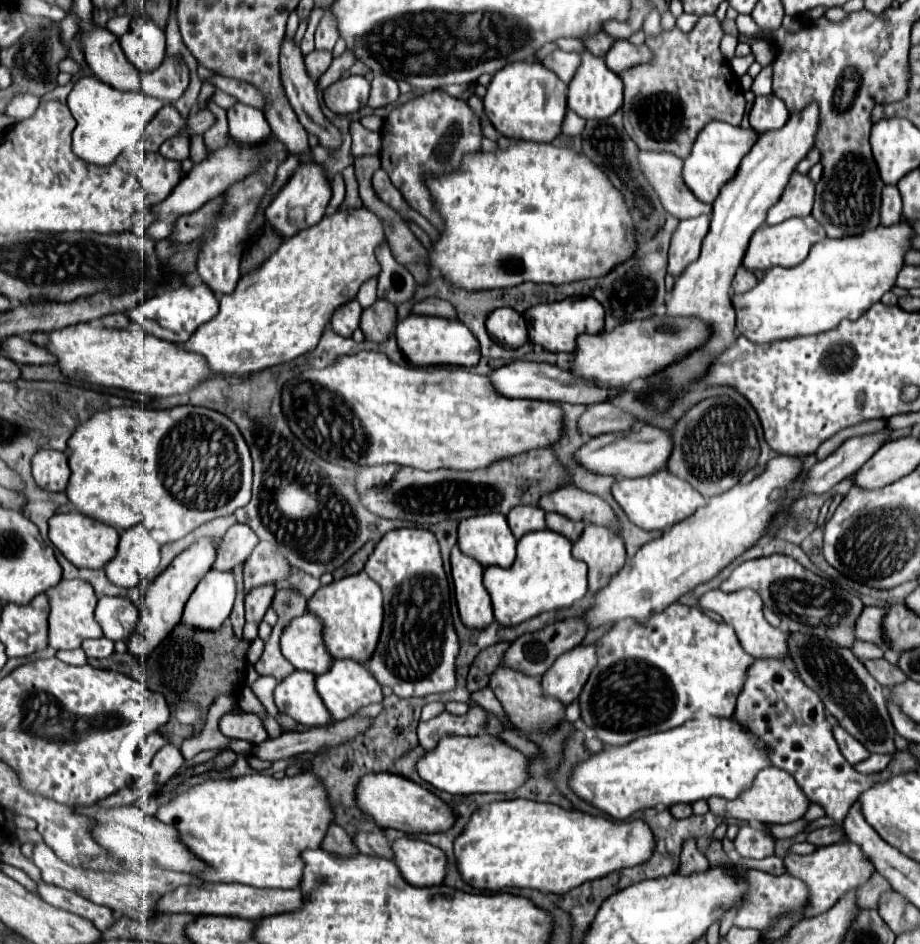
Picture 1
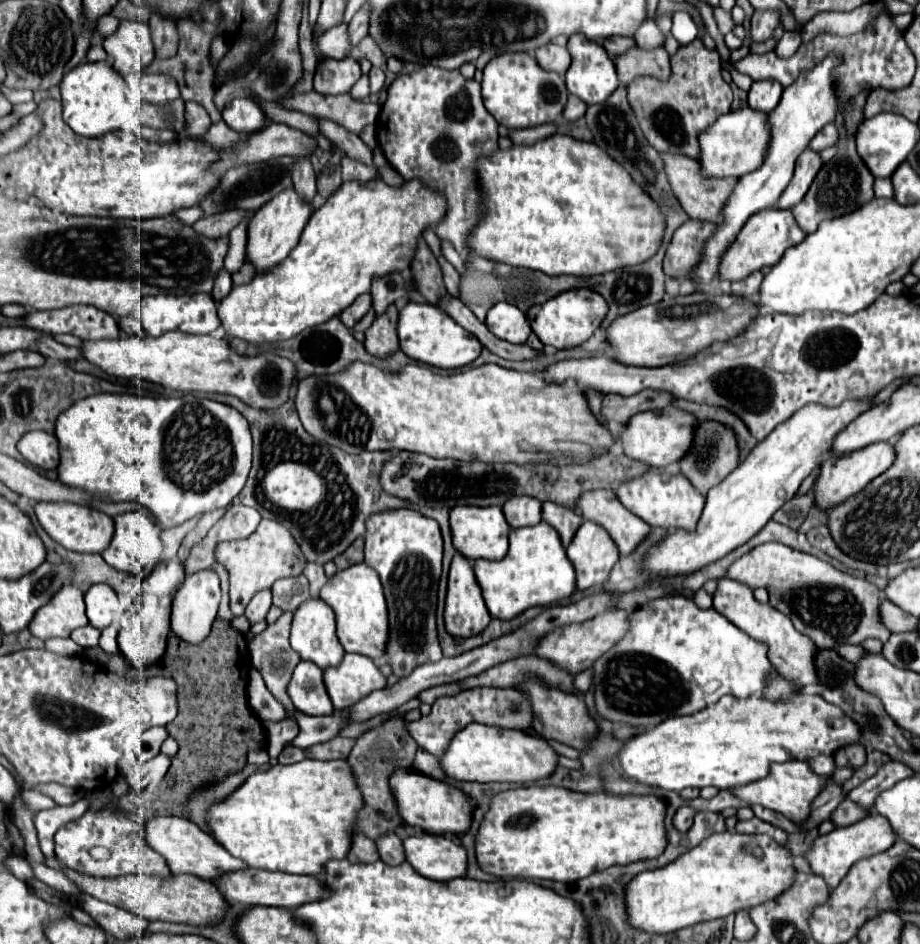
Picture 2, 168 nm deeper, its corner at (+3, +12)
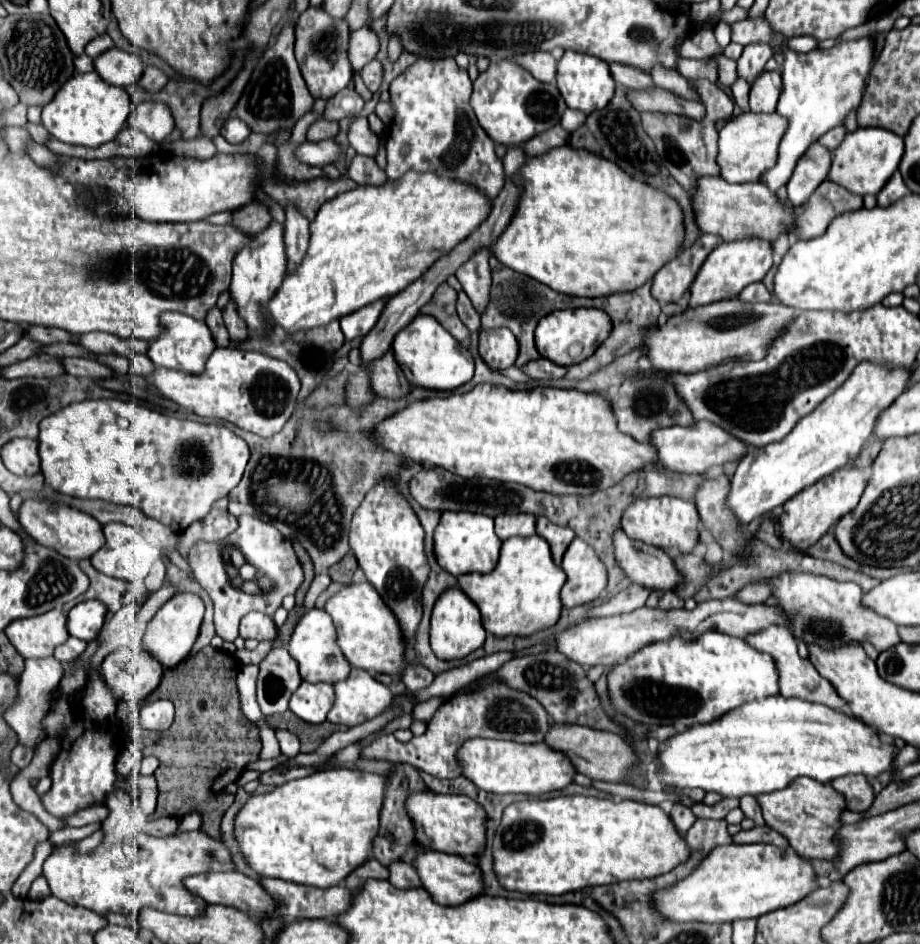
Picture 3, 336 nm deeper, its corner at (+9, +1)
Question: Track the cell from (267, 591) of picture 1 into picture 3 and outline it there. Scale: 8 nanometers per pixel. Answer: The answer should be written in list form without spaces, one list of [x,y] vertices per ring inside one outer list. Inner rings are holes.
[[[249,612],[245,620],[241,620],[239,626],[241,638],[253,638],[253,640],[273,640],[277,636],[277,626],[271,616],[261,612]]]

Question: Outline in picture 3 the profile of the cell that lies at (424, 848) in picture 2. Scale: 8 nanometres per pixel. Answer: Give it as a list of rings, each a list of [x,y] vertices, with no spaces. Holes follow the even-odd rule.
[[[427,850],[427,852],[417,856],[413,866],[417,868],[417,872],[421,876],[423,888],[433,896],[433,900],[437,904],[459,906],[459,904],[465,904],[465,900],[471,900],[471,898],[483,894],[483,874],[481,874],[481,868],[471,864],[471,862],[467,862],[461,856]]]

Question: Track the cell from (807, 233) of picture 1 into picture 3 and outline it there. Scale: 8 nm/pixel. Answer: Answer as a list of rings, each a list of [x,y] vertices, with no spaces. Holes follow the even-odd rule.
[[[745,238],[737,242],[721,242],[705,260],[701,270],[697,272],[691,288],[689,288],[689,308],[717,302],[717,300],[729,300],[737,298],[739,292],[753,284],[761,282],[763,276],[773,266],[773,248],[769,242],[759,238]]]

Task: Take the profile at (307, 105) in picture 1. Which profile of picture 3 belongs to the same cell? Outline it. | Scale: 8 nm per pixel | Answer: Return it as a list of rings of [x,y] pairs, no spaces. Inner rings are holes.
[[[359,154],[351,160],[349,178],[353,178],[361,186],[381,186],[387,182],[387,176],[377,166],[377,162],[369,156],[359,156]]]

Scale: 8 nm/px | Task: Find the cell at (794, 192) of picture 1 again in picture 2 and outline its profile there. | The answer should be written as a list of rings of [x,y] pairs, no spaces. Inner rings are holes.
[[[805,149],[795,165],[795,175],[791,179],[791,183],[787,185],[787,189],[781,193],[779,197],[779,209],[793,209],[799,201],[803,201],[813,177],[817,175],[817,171],[821,169],[821,157],[819,153]]]

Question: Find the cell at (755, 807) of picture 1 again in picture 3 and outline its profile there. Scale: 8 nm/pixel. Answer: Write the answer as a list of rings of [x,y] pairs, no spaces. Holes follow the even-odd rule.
[[[799,778],[783,790],[757,796],[757,800],[767,826],[781,832],[799,856],[835,862],[839,854],[839,844],[835,842],[835,836],[841,828],[841,812],[847,810],[847,806],[845,798],[835,788],[831,788],[831,784],[821,784],[811,778]]]

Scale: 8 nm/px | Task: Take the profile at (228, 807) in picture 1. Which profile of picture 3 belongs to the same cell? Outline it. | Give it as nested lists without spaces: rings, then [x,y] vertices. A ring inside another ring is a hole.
[[[325,768],[311,776],[285,782],[273,792],[251,796],[235,818],[235,836],[251,868],[267,878],[281,878],[305,886],[331,888],[345,880],[353,868],[359,868],[373,848],[373,836],[379,832],[379,814],[385,794],[385,776],[349,768]]]

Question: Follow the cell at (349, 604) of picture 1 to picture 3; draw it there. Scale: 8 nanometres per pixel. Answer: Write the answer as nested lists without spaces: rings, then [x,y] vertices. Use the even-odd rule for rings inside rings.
[[[355,574],[351,583],[325,604],[325,612],[337,626],[337,644],[351,666],[383,674],[397,674],[405,668],[405,640],[401,640],[397,618],[393,618],[389,606],[383,604],[377,590],[364,577]]]

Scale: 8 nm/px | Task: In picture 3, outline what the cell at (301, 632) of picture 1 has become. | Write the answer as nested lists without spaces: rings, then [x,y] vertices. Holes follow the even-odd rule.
[[[311,608],[311,610],[305,612],[305,616],[299,620],[299,624],[297,624],[297,628],[291,636],[291,642],[289,642],[287,650],[299,662],[301,678],[307,680],[307,682],[335,684],[335,682],[343,680],[345,676],[349,676],[349,672],[351,672],[351,664],[345,660],[343,652],[337,648],[335,624],[325,610]]]

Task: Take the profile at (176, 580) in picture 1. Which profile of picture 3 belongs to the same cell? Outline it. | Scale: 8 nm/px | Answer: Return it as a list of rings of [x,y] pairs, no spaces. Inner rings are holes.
[[[141,648],[117,650],[105,656],[99,674],[119,702],[141,704],[157,688],[163,676],[161,664]]]

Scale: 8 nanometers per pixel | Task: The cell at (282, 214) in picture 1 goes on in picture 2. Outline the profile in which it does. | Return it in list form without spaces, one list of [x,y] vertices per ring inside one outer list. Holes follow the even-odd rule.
[[[295,187],[283,189],[283,193],[277,193],[275,199],[267,201],[259,211],[253,213],[249,219],[247,229],[247,259],[255,265],[257,273],[271,269],[279,261],[283,261],[289,251],[297,245],[299,235],[307,223],[307,219],[313,213],[313,201],[305,199],[295,191]]]

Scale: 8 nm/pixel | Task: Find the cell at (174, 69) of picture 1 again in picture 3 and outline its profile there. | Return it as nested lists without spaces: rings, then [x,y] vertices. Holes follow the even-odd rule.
[[[143,102],[137,108],[137,130],[149,136],[153,142],[161,144],[173,132],[173,116],[169,108],[161,102]]]

